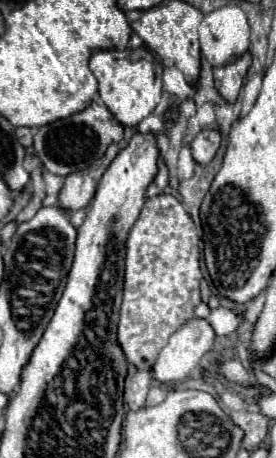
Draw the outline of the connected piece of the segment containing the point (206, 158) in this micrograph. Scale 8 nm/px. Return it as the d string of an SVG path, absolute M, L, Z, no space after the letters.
M204 128L200 130L198 136L194 136L194 140L190 142L190 150L192 150L192 158L198 162L198 164L208 164L216 150L220 146L220 132L218 130L212 130L212 128Z

